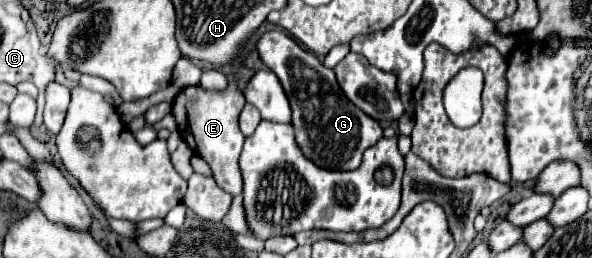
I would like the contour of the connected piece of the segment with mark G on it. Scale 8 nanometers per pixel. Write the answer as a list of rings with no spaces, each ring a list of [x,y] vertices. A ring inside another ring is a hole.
[[[283,30],[263,34],[257,50],[263,64],[277,74],[289,98],[295,140],[307,160],[325,170],[355,170],[363,160],[363,152],[383,136],[379,122],[349,102],[335,80],[335,72],[325,68],[315,54],[303,50]]]

